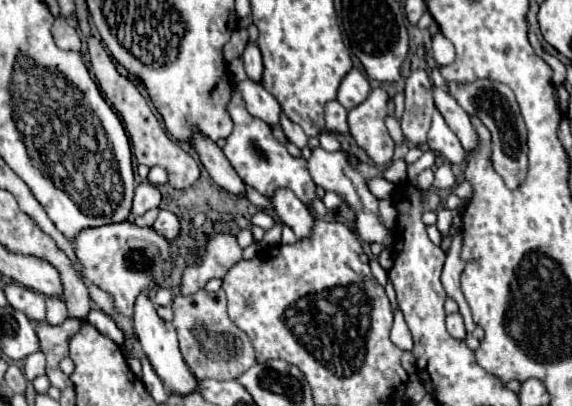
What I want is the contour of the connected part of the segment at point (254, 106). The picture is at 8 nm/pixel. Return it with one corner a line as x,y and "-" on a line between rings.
243,80
243,82
235,82
233,90
241,92
247,110
251,116
261,118
263,122
267,122
271,128
279,126
279,114
281,114
281,106
275,100
273,94
269,94
261,84
255,84
251,80

